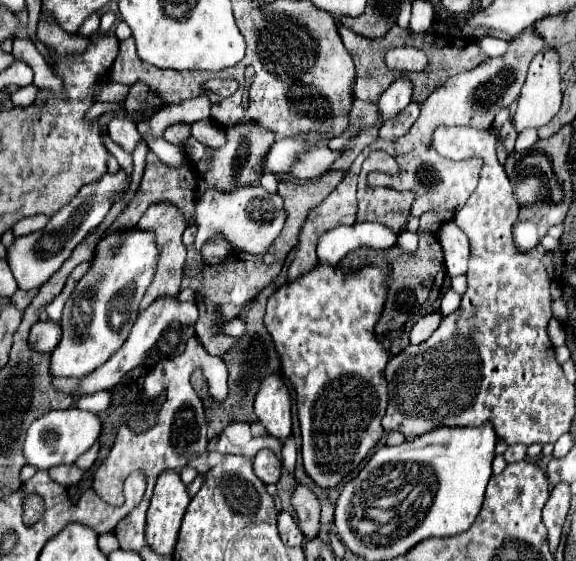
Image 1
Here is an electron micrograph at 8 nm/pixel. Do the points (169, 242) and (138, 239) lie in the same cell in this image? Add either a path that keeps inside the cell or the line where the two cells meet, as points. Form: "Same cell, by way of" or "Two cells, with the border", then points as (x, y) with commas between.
Two cells, with the border (136, 227), (139, 229), (155, 230), (160, 249), (156, 275), (150, 286), (148, 286), (147, 292), (141, 301), (139, 311)

